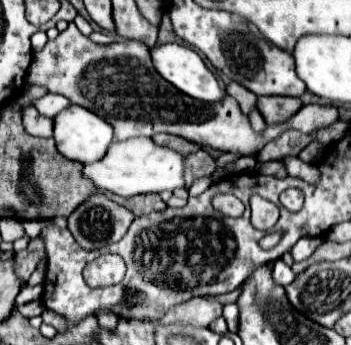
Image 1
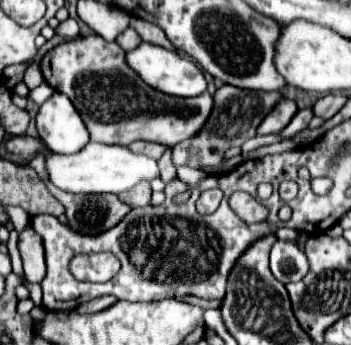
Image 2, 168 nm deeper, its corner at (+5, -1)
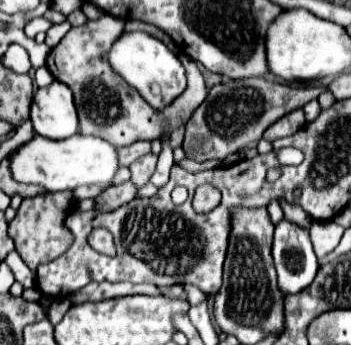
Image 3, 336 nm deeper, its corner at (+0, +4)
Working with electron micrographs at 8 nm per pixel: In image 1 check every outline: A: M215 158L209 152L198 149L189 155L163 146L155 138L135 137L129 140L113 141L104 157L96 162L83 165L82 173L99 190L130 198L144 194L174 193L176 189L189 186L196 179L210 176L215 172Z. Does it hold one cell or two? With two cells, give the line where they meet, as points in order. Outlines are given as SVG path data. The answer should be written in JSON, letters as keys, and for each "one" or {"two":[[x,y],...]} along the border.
{"A":{"two":[[185,155],[183,179],[186,185]]}}

